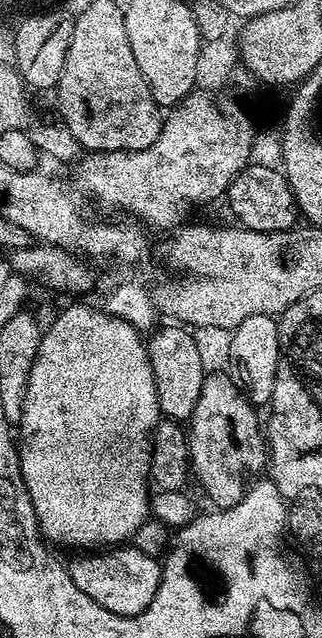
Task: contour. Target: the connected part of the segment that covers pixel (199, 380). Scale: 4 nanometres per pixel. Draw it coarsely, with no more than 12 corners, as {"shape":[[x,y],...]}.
{"shape":[[186,326],[146,340],[160,412],[187,421],[203,384],[203,355]]}

